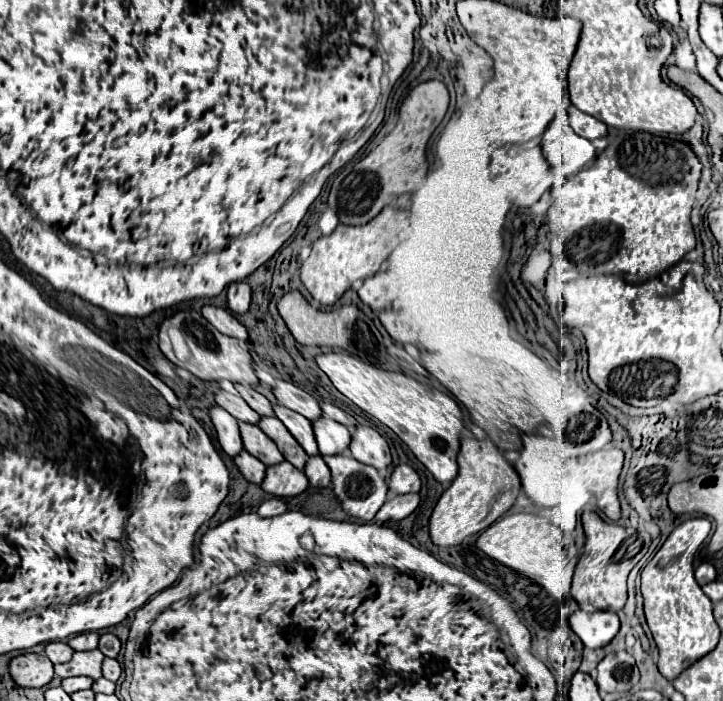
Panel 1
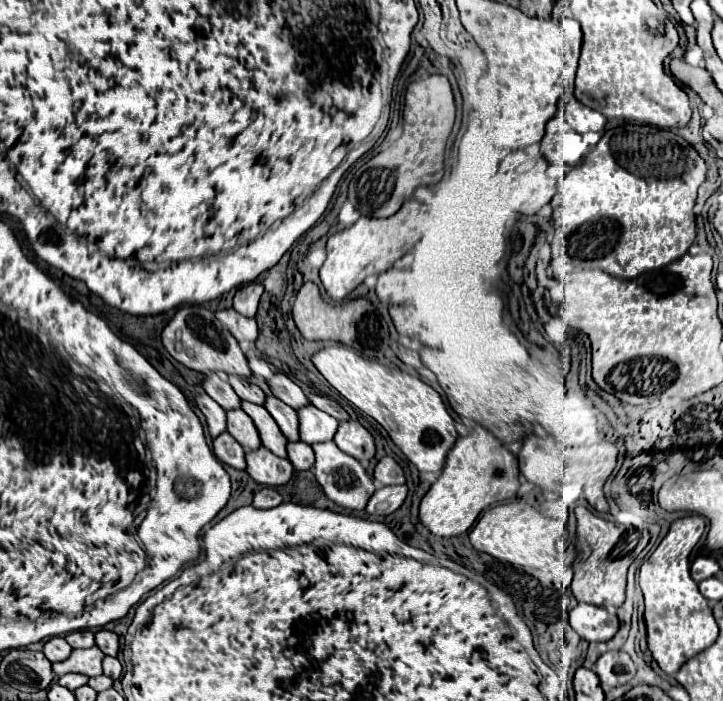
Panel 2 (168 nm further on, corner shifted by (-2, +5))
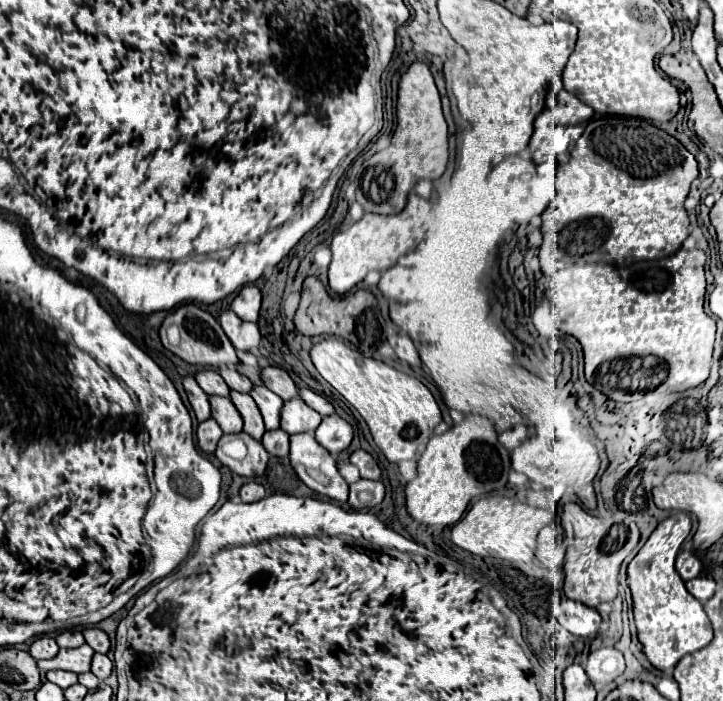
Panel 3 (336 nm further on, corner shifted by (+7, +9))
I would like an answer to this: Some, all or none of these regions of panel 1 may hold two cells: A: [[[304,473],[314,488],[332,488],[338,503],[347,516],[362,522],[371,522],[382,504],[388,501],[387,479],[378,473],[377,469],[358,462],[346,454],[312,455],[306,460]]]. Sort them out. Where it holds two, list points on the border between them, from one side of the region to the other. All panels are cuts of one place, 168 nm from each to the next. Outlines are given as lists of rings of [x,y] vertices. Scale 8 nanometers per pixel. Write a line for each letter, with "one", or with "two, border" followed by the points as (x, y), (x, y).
A: two, border (323, 456), (324, 463), (329, 469), (329, 484), (331, 486)

